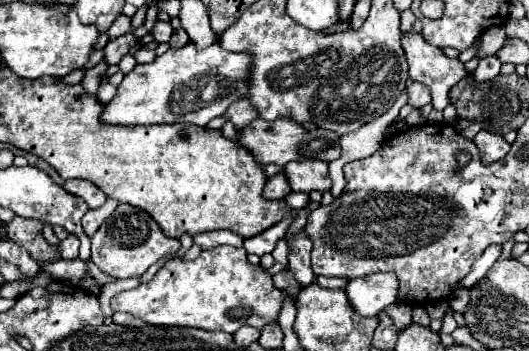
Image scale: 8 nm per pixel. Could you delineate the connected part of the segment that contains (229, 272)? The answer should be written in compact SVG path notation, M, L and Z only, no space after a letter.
M218 245L208 251L202 251L194 261L186 261L180 257L170 257L164 267L144 285L122 291L112 297L112 311L130 313L150 325L180 325L180 327L196 327L206 331L226 331L234 333L244 325L252 325L262 329L266 323L276 321L282 305L282 293L272 285L272 279L260 265L250 265L246 259L246 249L236 249L230 245Z

